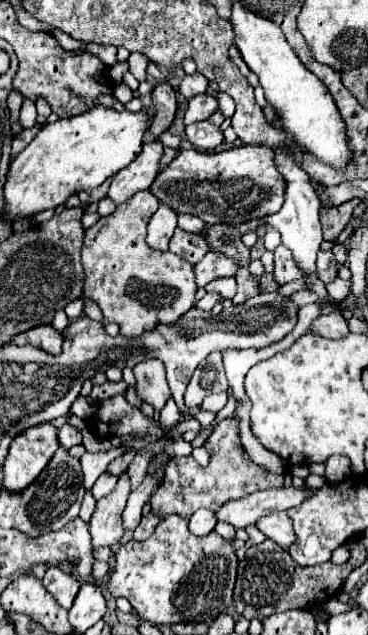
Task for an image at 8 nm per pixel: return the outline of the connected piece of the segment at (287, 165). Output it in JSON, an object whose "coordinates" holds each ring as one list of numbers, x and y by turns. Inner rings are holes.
{"coordinates":[[274,149,276,151,276,163,280,167,280,173,284,175,284,179,288,179,288,187,286,187,286,201,282,205,282,209,276,213,276,215,268,215,264,219,262,225,266,227,274,227,278,229,280,237,282,237,282,245,288,247,292,251,292,257,296,261,296,265,300,267,300,271,304,273,302,279,304,283,308,285,308,291,316,293,320,297,320,311,322,315,328,315,328,313,334,313,340,305,328,295,326,291,326,285,318,279,316,275,316,253,320,249,320,243,322,243,322,229,320,229,320,217,318,217,318,211,320,211,320,199,318,195,312,191,312,185,310,185,310,179,308,175,296,167,292,155,280,151,280,149]]}

